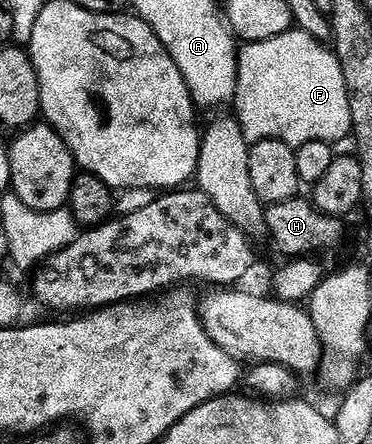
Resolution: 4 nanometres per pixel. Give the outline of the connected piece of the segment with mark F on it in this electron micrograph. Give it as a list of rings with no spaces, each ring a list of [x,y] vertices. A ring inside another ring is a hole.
[[[289,30],[268,40],[253,40],[239,49],[234,115],[249,145],[257,144],[259,140],[281,140],[295,149],[308,142],[333,146],[339,139],[352,135],[346,78],[335,51],[299,30]]]

